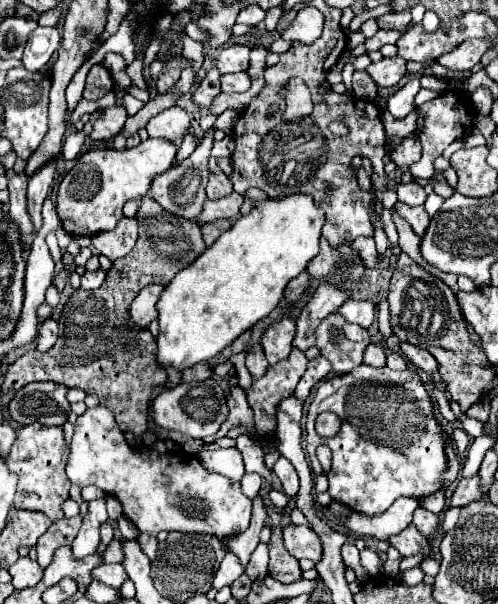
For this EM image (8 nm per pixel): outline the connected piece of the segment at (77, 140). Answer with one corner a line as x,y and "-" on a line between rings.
102,109
92,113
89,121
84,125
84,129
82,129
82,131
78,131
78,133
70,133
70,135
64,139
62,157
64,157
66,161
70,161
70,159
76,159
76,157
80,155
80,149
82,149
82,145
84,145
84,139
86,139
88,134
90,134
92,131
92,125
94,121
100,117
100,113
102,113

